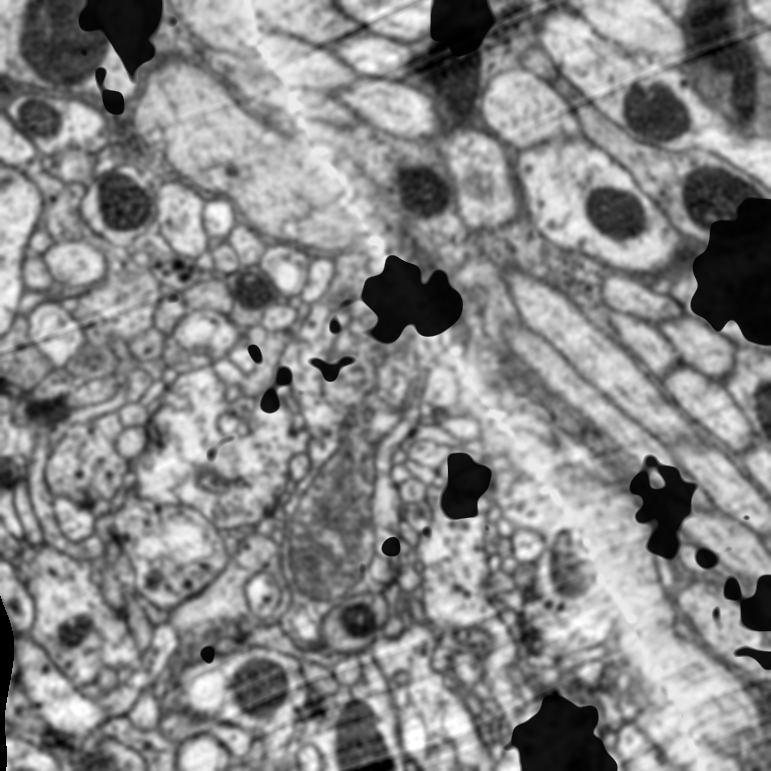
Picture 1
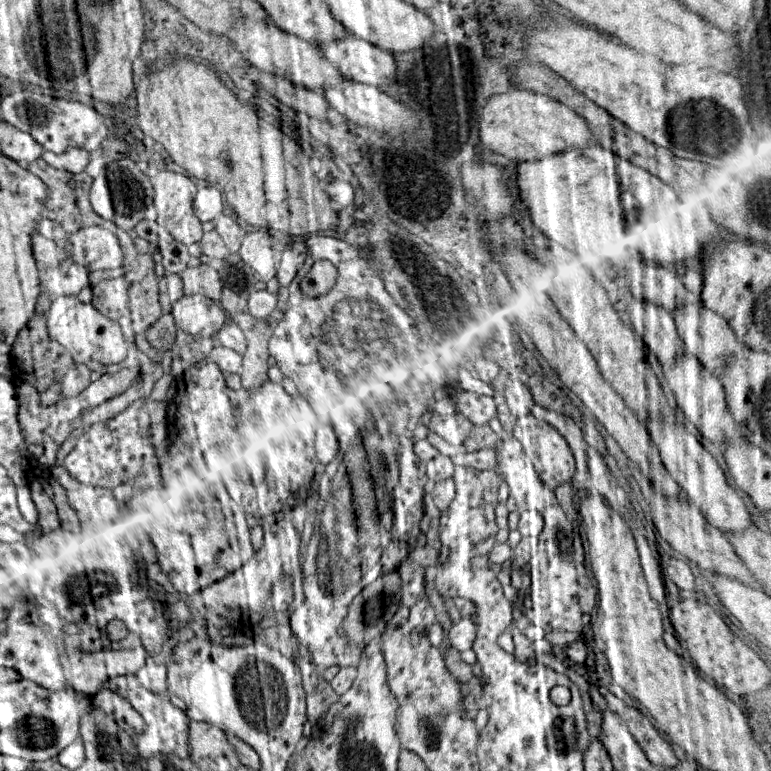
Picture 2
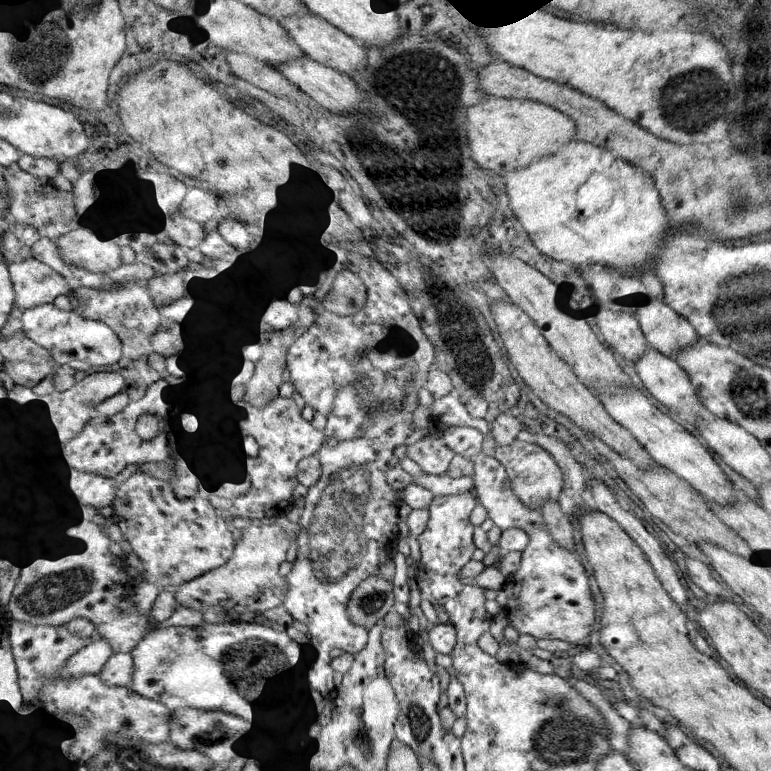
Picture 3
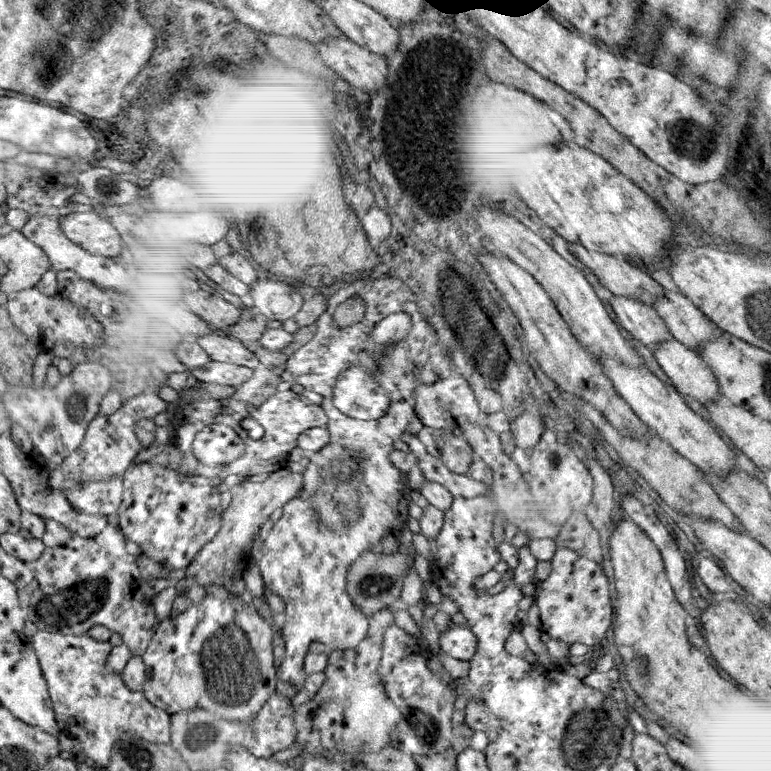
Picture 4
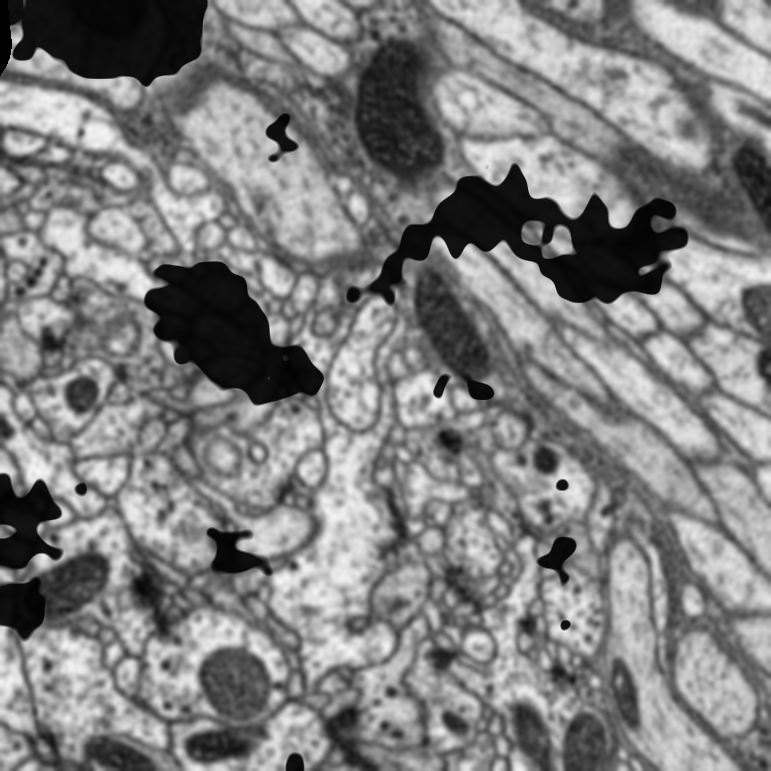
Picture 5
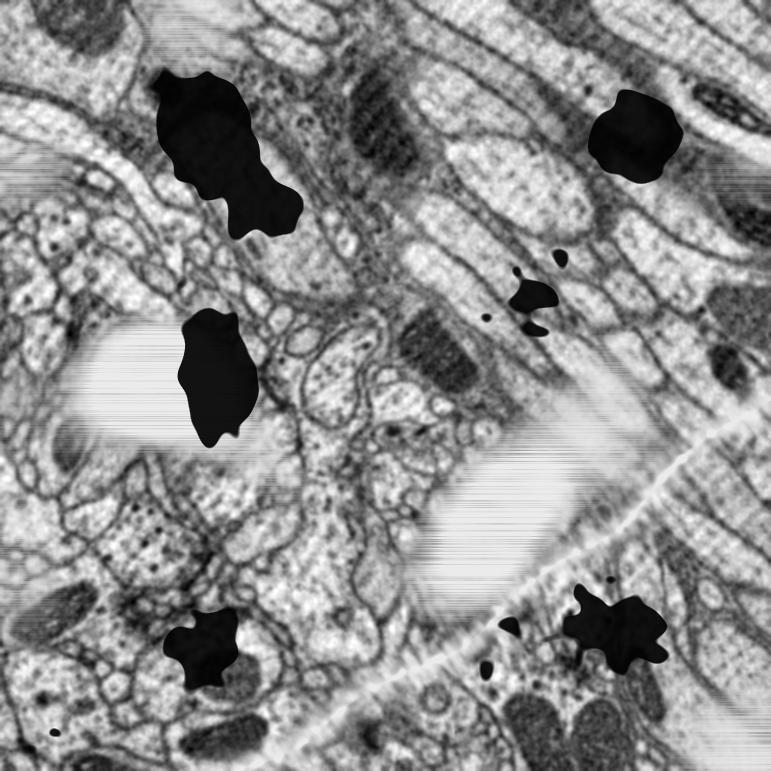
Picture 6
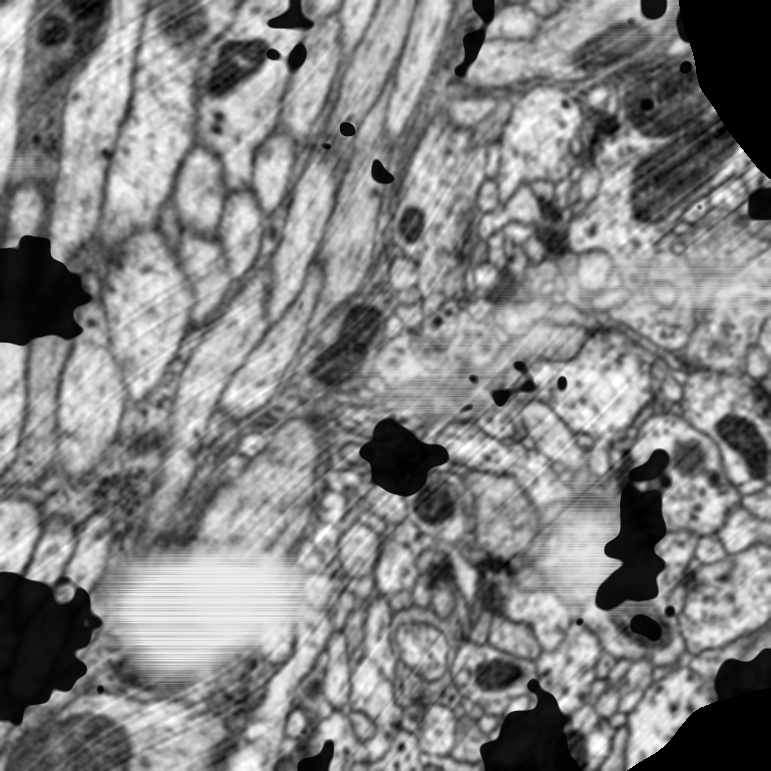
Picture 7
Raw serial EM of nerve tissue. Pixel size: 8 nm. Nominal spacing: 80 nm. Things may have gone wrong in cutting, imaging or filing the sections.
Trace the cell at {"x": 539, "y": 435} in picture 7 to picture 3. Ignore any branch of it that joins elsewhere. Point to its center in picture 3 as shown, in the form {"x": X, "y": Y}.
{"x": 254, "y": 584}

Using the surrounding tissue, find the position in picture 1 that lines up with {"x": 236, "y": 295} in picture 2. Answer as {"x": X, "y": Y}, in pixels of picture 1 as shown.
{"x": 251, "y": 312}

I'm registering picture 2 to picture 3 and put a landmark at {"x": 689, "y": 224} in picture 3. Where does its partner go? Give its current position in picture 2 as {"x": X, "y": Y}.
{"x": 728, "y": 220}

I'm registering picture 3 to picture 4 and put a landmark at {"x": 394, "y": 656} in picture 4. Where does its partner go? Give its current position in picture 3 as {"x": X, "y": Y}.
{"x": 395, "y": 654}

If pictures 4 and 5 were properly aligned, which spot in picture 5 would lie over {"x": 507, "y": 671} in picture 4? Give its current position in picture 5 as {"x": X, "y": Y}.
{"x": 523, "y": 675}

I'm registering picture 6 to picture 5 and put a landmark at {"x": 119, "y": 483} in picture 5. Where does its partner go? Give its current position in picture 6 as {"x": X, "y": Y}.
{"x": 99, "y": 528}

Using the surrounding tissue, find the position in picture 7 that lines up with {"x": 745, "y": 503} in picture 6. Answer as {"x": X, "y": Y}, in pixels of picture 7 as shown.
{"x": 391, "y": 4}

